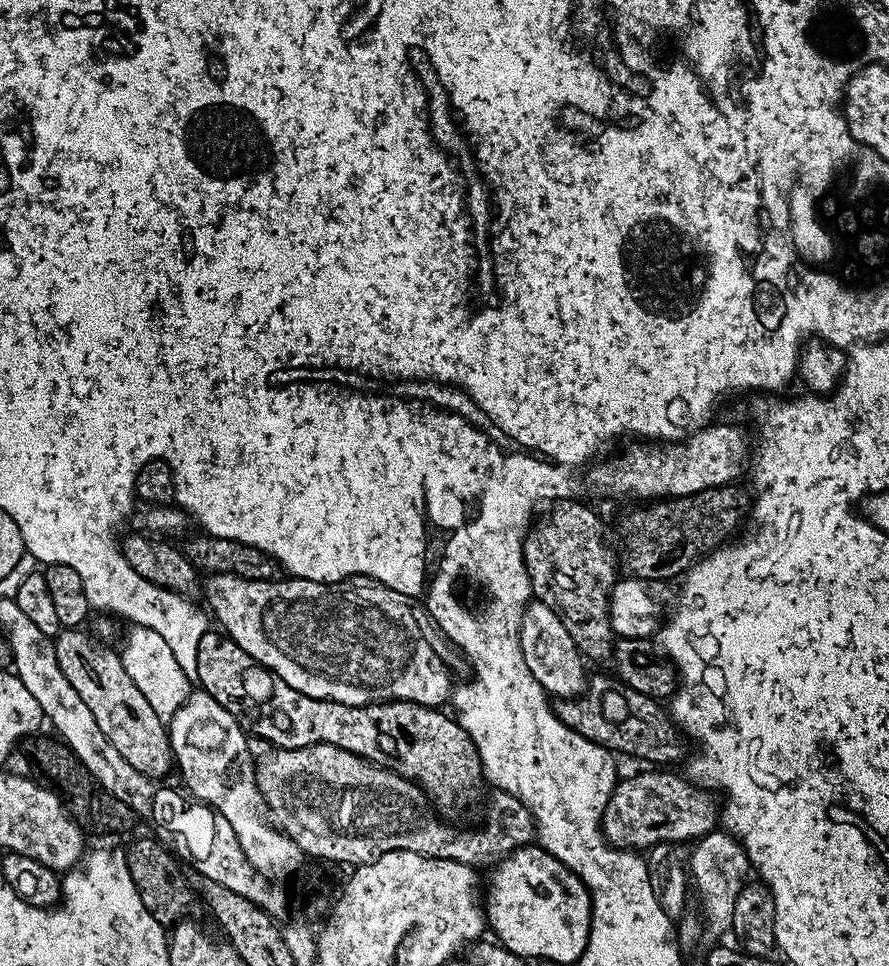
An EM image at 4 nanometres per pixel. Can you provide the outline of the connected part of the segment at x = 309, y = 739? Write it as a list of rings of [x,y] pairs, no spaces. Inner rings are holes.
[[[210,630],[202,634],[202,642],[198,642],[198,674],[195,679],[199,687],[214,698],[221,706],[234,706],[234,696],[248,692],[252,696],[252,722],[240,722],[240,727],[253,737],[261,736],[269,740],[276,748],[305,748],[311,744],[329,744],[342,750],[350,750],[364,760],[370,760],[381,766],[394,766],[394,771],[405,780],[415,782],[422,789],[423,795],[430,801],[437,813],[452,812],[456,808],[456,816],[460,820],[468,820],[472,816],[471,808],[481,807],[485,799],[486,780],[484,767],[480,765],[480,755],[466,730],[462,730],[460,721],[448,716],[444,710],[427,708],[405,700],[385,700],[379,704],[363,704],[362,706],[346,706],[333,700],[315,700],[290,686],[278,683],[268,669],[263,668],[242,646],[234,643],[228,635],[220,630]],[[252,664],[252,686],[244,686],[246,670]]]

